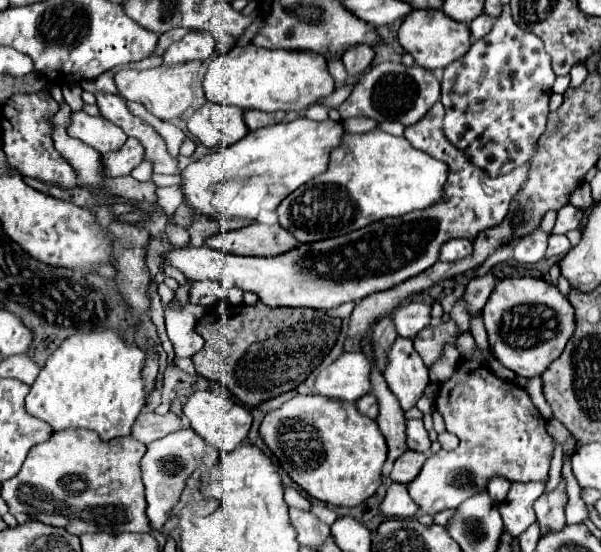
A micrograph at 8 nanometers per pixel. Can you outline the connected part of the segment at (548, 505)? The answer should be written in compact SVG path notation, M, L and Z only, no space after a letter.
M560 482L560 486L552 494L542 494L534 502L534 511L542 536L546 536L548 532L558 532L562 524L566 524L564 506L566 506L566 484L564 482Z

